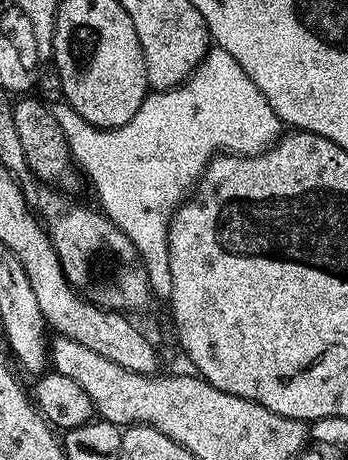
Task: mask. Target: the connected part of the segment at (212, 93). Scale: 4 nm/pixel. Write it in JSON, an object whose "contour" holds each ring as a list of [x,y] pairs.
{"contour":[[[218,46],[208,48],[207,57],[194,68],[184,83],[179,84],[176,88],[148,91],[146,98],[143,99],[137,110],[137,114],[133,114],[133,118],[129,118],[129,122],[125,122],[125,126],[120,128],[94,128],[94,126],[85,122],[85,118],[81,118],[81,114],[77,114],[77,110],[73,110],[73,106],[69,106],[66,102],[58,103],[52,103],[50,109],[65,134],[74,167],[78,171],[80,168],[91,179],[91,188],[95,191],[96,198],[99,199],[100,205],[98,204],[98,207],[103,215],[110,218],[129,237],[133,246],[137,246],[137,250],[143,259],[143,265],[145,265],[149,274],[152,293],[156,297],[163,296],[163,298],[170,297],[171,283],[173,282],[173,274],[169,270],[169,246],[167,245],[167,231],[171,228],[171,218],[175,215],[175,211],[179,209],[179,205],[194,192],[195,185],[203,176],[203,171],[206,170],[208,164],[220,154],[256,156],[258,152],[270,148],[279,139],[285,128],[278,114],[269,106],[269,102],[265,102],[265,94],[261,94],[261,90],[257,90],[257,86],[253,86],[253,78],[249,78],[249,74],[245,74],[245,70],[241,70],[241,66],[237,66],[237,58],[233,58],[233,54],[229,54],[229,50],[221,50]]]}

